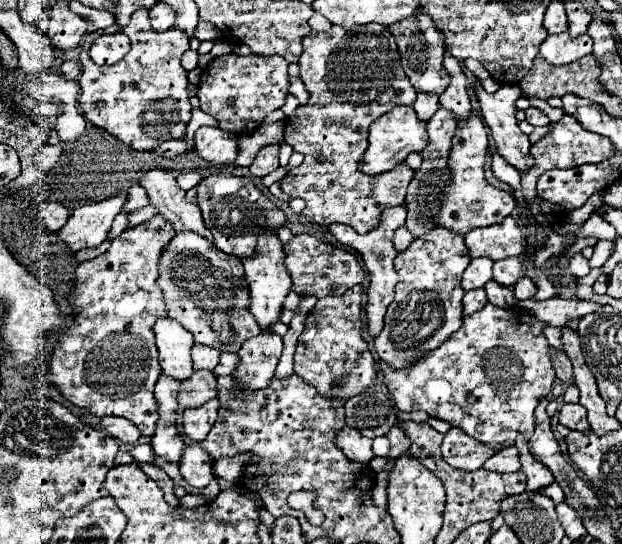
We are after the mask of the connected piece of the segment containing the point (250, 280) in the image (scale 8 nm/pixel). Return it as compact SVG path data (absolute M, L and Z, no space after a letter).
M261 233L257 239L253 257L241 259L243 267L245 267L245 281L249 285L249 297L251 297L249 311L255 315L263 333L271 333L267 327L273 321L279 321L281 311L283 311L283 301L285 301L287 293L291 291L289 273L285 273L285 267L281 265L281 257L283 257L283 245L281 245L279 237L273 233Z

